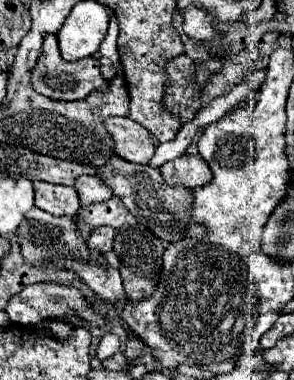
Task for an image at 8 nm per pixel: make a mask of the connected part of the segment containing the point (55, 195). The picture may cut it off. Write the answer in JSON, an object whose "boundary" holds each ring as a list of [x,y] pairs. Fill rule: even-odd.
{"boundary":[[[35,181],[35,205],[51,215],[77,215],[79,211],[79,197],[73,187],[67,185],[53,185],[45,181]]]}

